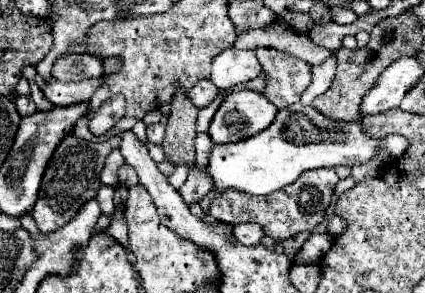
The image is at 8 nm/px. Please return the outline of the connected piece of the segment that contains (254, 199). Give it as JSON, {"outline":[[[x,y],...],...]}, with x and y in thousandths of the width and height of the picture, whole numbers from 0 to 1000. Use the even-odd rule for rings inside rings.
{"outline":[[[779,573],[755,580],[722,580],[699,608],[699,621],[642,655],[642,669],[591,669],[567,662],[562,648],[529,648],[529,662],[511,662],[496,689],[492,730],[534,765],[567,765],[567,758],[605,758],[619,792],[647,819],[675,819],[704,792],[736,785],[746,765],[765,751],[765,724],[779,696],[784,648],[798,621],[798,601]]]}

